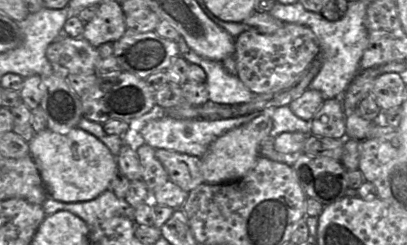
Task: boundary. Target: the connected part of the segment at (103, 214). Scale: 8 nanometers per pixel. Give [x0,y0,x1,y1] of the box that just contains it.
[42,189,135,228]

